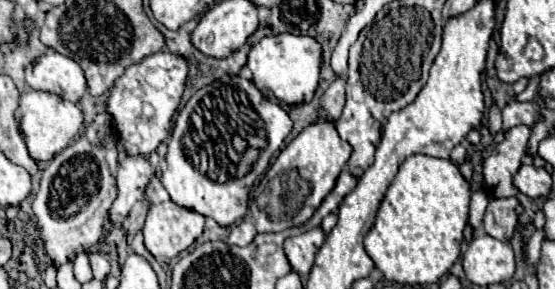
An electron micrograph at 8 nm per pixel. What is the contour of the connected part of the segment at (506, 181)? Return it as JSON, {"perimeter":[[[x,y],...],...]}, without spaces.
{"perimeter":[[[524,125],[506,131],[504,141],[492,149],[482,163],[486,191],[492,199],[506,199],[516,195],[514,175],[522,165],[522,155],[528,149],[530,129]]]}

